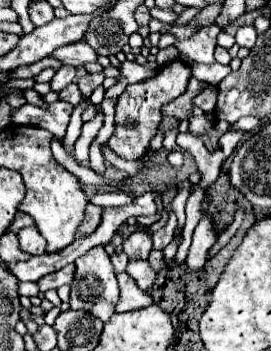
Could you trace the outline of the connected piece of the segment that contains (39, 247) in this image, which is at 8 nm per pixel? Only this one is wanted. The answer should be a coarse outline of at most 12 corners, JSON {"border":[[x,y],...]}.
{"border":[[35,227],[17,233],[21,251],[45,253],[45,239]]}

